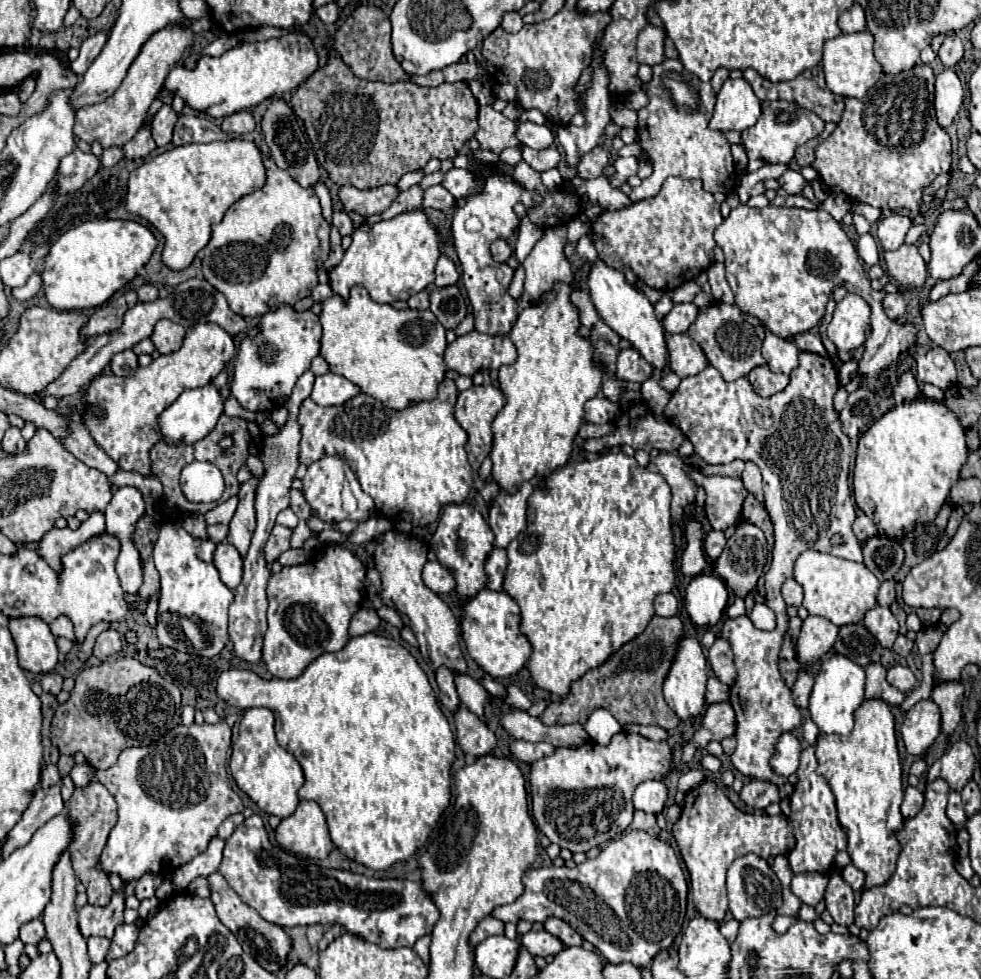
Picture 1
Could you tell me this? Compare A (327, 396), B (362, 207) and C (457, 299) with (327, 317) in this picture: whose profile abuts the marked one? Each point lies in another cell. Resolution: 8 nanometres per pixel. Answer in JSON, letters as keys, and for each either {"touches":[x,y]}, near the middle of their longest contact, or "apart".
{"A":{"touches":[347,379]},"B":"apart","C":{"touches":[437,319]}}

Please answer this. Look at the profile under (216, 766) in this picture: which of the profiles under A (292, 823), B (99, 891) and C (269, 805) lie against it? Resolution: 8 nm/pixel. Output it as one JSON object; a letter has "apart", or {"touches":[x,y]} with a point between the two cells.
{"A":"apart","B":{"touches":[112,827]},"C":{"touches":[229,754]}}

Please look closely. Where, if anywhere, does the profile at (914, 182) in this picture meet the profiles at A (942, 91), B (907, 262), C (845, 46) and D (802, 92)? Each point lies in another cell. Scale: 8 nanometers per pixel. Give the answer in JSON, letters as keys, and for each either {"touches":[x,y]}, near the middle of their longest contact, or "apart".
{"A":{"touches":[933,105]},"B":"apart","C":{"touches":[866,91]},"D":{"touches":[842,111]}}

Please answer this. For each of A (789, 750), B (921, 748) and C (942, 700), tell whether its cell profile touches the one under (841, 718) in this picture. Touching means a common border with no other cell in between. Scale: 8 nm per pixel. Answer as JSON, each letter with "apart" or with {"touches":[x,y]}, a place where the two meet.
{"A":"apart","B":"apart","C":"apart"}

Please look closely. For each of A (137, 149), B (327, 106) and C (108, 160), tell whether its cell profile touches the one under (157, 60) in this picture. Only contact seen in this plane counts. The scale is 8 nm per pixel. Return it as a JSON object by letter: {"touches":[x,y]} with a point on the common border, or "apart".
{"A":{"touches":[134,135]},"B":"apart","C":{"touches":[112,147]}}

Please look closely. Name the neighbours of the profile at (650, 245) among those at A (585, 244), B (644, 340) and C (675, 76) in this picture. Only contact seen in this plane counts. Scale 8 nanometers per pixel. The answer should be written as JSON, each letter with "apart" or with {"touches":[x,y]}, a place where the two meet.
{"A":{"touches":[594,245]},"B":{"touches":[609,265]},"C":{"touches":[679,177]}}

